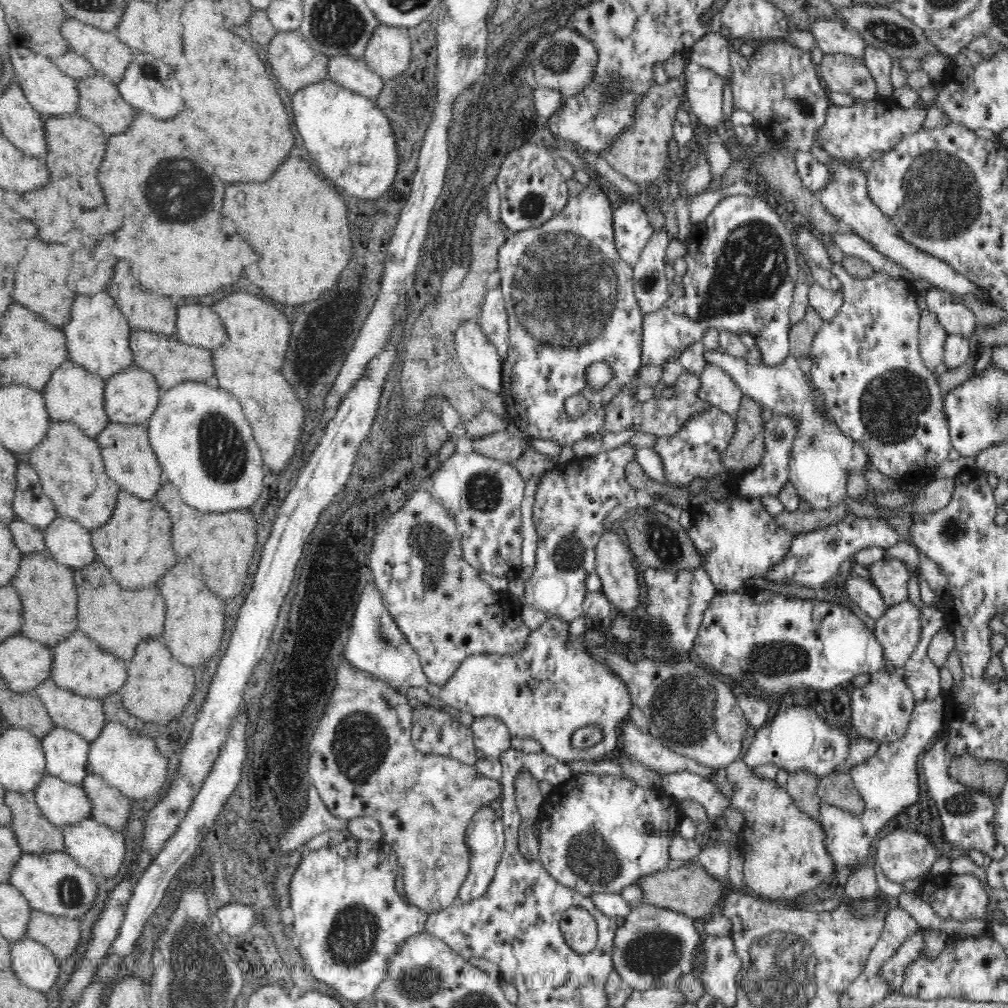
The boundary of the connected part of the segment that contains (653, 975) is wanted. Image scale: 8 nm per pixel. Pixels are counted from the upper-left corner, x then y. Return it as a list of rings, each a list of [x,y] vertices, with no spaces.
[[[644,902],[639,907],[631,908],[624,924],[626,926],[618,928],[614,933],[613,964],[617,975],[621,977],[623,983],[632,987],[632,990],[644,991],[654,988],[654,982],[656,982],[656,986],[658,984],[664,984],[664,986],[676,984],[680,974],[686,974],[696,966],[696,952],[698,952],[698,948],[702,948],[702,940],[698,936],[694,920],[688,916]]]

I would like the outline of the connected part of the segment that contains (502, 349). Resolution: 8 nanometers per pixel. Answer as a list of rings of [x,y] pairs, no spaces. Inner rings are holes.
[[[490,287],[484,296],[477,323],[501,357],[507,355],[509,345],[509,320],[501,287]]]

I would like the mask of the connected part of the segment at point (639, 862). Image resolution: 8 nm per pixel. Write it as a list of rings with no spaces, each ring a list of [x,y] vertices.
[[[585,773],[581,775],[573,775],[570,779],[553,786],[553,790],[543,800],[539,816],[538,816],[538,842],[539,842],[539,857],[538,865],[543,866],[548,874],[556,879],[556,882],[561,886],[573,889],[584,897],[590,898],[592,894],[621,894],[624,888],[636,883],[640,878],[651,875],[656,871],[663,871],[668,869],[667,864],[670,860],[668,846],[670,846],[671,838],[678,834],[678,822],[681,814],[679,805],[674,800],[672,795],[666,793],[664,790],[656,788],[643,788],[638,786],[631,778],[626,776],[615,776],[610,774],[595,775],[592,773]]]

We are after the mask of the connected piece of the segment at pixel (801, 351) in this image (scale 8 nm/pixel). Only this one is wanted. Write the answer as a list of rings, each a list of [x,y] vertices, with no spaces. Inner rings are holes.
[[[807,305],[804,318],[789,330],[789,354],[798,358],[806,357],[810,352],[815,333],[822,326],[824,319],[818,315],[812,305]]]

